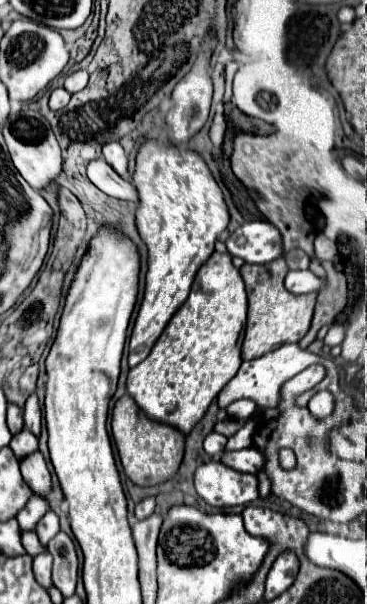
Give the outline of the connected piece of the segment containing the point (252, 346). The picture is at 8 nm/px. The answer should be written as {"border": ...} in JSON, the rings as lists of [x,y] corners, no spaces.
{"border":[[[276,258],[266,266],[244,264],[240,268],[240,274],[246,282],[246,292],[248,292],[248,322],[246,322],[246,334],[242,344],[242,360],[254,360],[278,348],[280,344],[298,342],[308,332],[318,292],[310,292],[310,294],[288,292],[284,288],[286,272],[288,272],[288,266],[284,258]]]}

